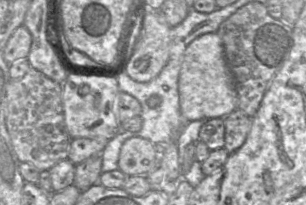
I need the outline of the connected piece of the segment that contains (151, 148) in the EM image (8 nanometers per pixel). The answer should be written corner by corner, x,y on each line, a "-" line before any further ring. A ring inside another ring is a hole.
132,136
121,146
118,169
129,176
145,175
158,163
159,148
148,139

